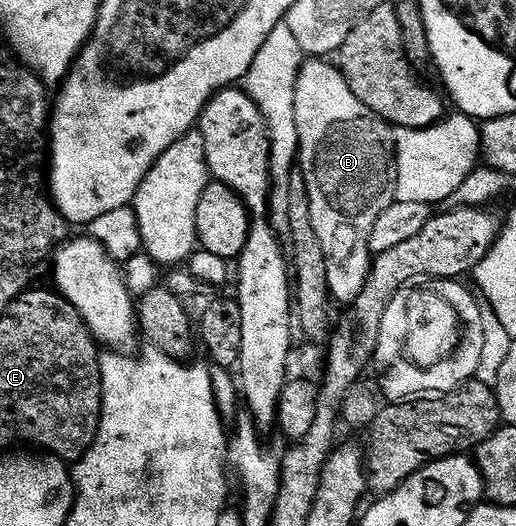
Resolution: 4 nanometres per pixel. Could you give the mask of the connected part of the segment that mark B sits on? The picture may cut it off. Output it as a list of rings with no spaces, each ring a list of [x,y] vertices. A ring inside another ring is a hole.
[[[308,60],[305,61],[304,67],[298,72],[296,96],[294,98],[294,116],[298,124],[298,144],[300,145],[298,169],[306,180],[306,192],[310,196],[310,216],[314,220],[314,232],[318,232],[318,240],[322,244],[322,252],[326,252],[326,280],[328,281],[329,295],[337,303],[340,301],[345,302],[345,304],[351,304],[356,301],[358,292],[362,292],[362,288],[370,276],[370,268],[372,267],[372,259],[374,257],[370,248],[370,240],[374,232],[374,224],[378,224],[378,216],[382,216],[382,212],[389,210],[396,202],[396,185],[398,184],[396,135],[393,127],[382,121],[374,112],[370,112],[370,108],[366,108],[366,104],[362,104],[362,100],[358,100],[358,96],[354,96],[354,92],[350,92],[350,84],[346,84],[346,80],[342,76],[340,69],[333,65],[333,63],[331,66],[328,62],[331,61]]]

